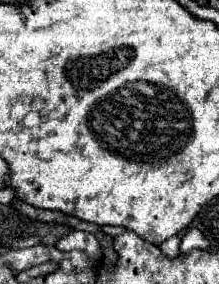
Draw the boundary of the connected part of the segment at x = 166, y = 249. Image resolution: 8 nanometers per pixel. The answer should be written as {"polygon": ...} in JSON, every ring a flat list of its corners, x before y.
{"polygon":[[170,236,170,240,164,240,160,244,160,250,168,256,168,258,176,258,180,254,180,236]]}

